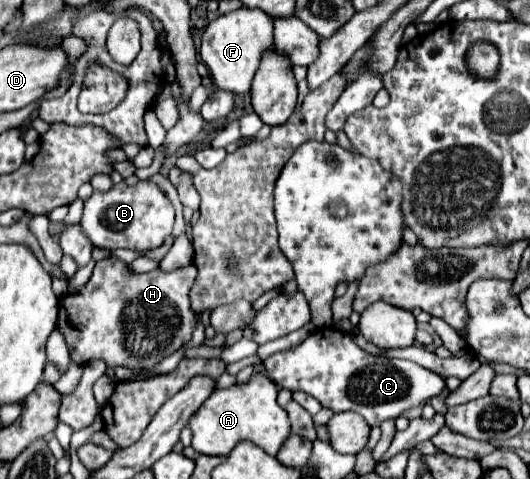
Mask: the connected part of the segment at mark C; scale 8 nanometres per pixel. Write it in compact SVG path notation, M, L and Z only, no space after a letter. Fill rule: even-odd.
M337 327L313 331L303 343L267 357L263 365L279 387L305 391L333 413L355 411L363 415L369 425L381 425L385 419L399 417L405 409L421 405L445 389L445 381L437 373L411 361L369 355L357 347L349 333Z

